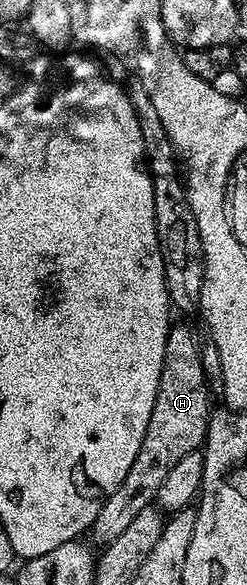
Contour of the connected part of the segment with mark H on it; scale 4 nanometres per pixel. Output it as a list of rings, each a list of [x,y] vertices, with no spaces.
[[[171,325],[170,335],[164,352],[164,368],[160,376],[160,388],[156,392],[156,404],[152,404],[152,420],[148,420],[148,432],[144,432],[144,444],[124,484],[112,492],[112,496],[102,505],[92,527],[92,535],[99,544],[116,540],[146,506],[158,497],[160,484],[164,476],[175,467],[176,462],[186,453],[197,451],[205,443],[206,430],[210,427],[210,390],[206,387],[206,370],[202,367],[202,354],[198,351],[198,342],[186,326]]]

